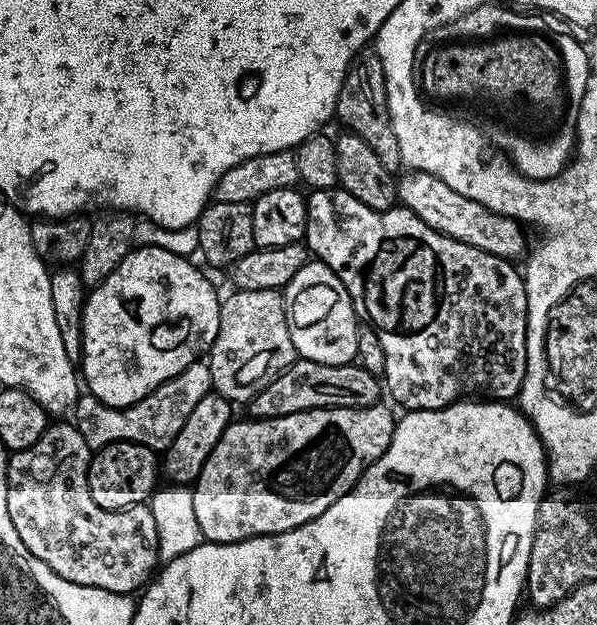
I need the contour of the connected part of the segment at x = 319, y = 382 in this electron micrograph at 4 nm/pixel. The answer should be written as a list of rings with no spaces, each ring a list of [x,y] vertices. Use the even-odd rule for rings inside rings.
[[[296,358],[265,390],[249,401],[250,415],[256,420],[272,420],[285,414],[308,412],[314,408],[368,408],[380,403],[380,377],[365,370],[357,362],[322,364]]]

